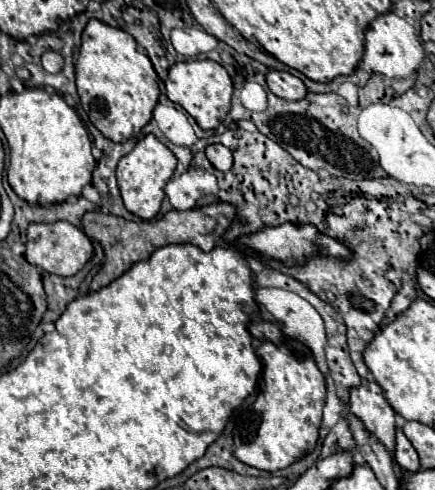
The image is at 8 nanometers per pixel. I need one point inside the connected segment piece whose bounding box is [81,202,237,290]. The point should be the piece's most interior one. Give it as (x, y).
(126, 242)

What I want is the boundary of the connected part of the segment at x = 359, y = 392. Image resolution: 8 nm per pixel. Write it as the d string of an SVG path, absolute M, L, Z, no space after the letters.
M363 382L351 390L349 410L361 420L365 430L381 442L387 452L395 450L395 410L385 400L385 392L377 382Z

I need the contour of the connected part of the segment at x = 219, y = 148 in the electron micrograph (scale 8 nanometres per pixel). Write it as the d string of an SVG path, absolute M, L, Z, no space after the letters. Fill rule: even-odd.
M211 144L211 146L207 146L207 148L205 148L205 154L207 154L209 162L211 162L217 170L227 172L227 168L231 168L231 164L233 164L231 150L225 148L223 144Z

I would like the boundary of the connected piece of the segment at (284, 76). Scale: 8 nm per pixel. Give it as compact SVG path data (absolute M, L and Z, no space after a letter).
M271 70L267 74L267 86L275 96L283 100L303 100L307 96L307 86L303 84L303 80L289 72Z

